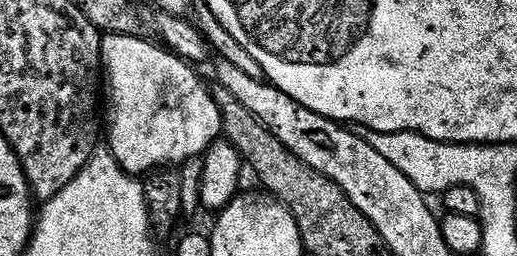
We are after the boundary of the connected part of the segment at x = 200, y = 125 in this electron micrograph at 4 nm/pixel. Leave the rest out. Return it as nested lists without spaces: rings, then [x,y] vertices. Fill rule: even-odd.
[[[117,35],[112,38],[114,41],[110,43],[108,42],[107,49],[107,93],[113,96],[113,141],[117,144],[117,149],[115,148],[115,156],[118,161],[121,162],[122,165],[125,166],[126,169],[129,170],[130,173],[134,175],[145,175],[145,172],[148,169],[155,169],[154,171],[160,170],[162,167],[169,167],[172,165],[181,165],[177,163],[190,162],[191,158],[198,155],[202,156],[205,152],[208,152],[208,149],[211,144],[212,138],[220,138],[224,133],[223,127],[221,125],[223,119],[225,121],[225,113],[223,117],[223,113],[221,111],[220,105],[217,103],[214,95],[211,93],[210,89],[206,87],[206,85],[199,79],[193,79],[193,65],[185,58],[180,58],[178,54],[174,54],[172,52],[165,55],[160,51],[157,51],[157,46],[159,43],[156,43],[153,47],[151,45],[147,45],[144,41],[144,37],[131,37],[128,35]]]

